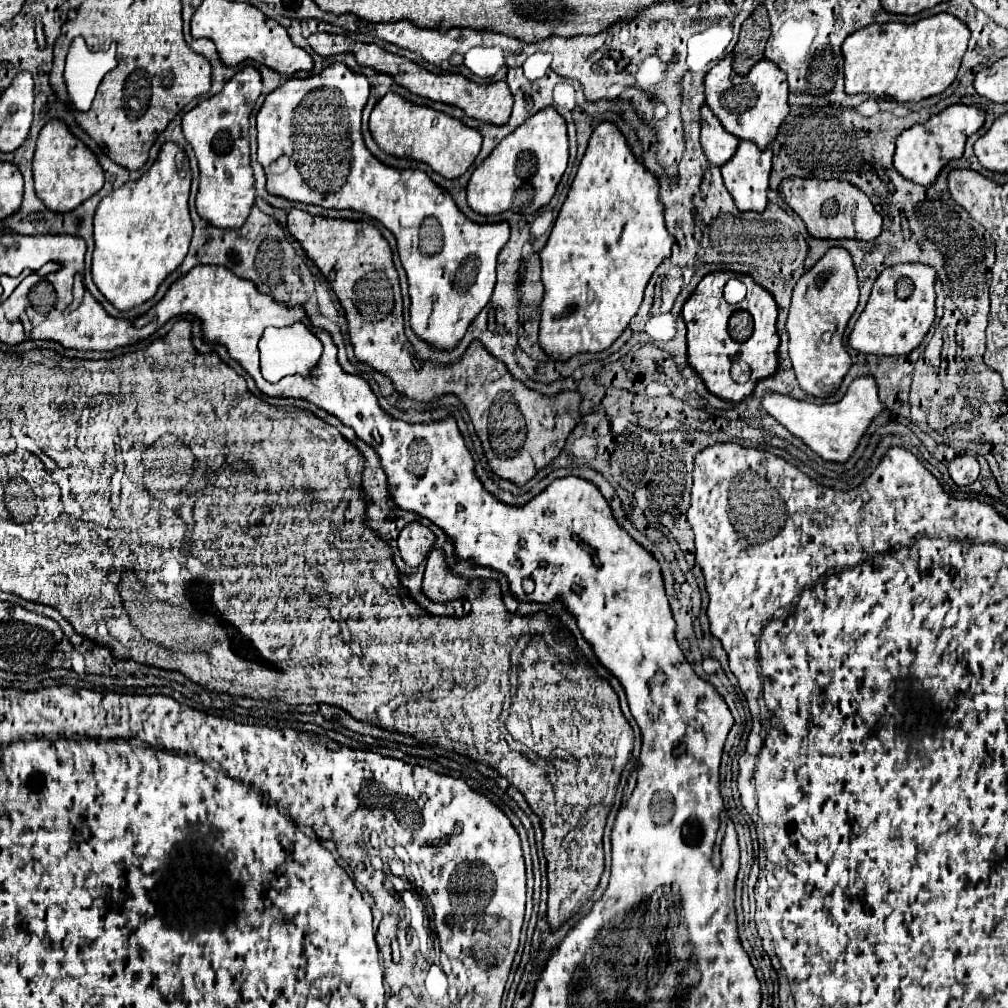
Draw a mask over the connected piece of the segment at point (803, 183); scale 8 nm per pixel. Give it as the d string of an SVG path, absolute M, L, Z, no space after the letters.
M788 179L784 199L794 213L804 221L808 233L816 239L862 239L872 241L882 231L882 217L870 199L848 181L820 179Z

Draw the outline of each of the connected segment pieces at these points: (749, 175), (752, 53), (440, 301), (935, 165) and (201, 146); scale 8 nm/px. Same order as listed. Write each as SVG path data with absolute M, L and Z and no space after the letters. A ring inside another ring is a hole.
M742 141L736 155L722 167L728 193L740 211L762 213L768 205L768 177L772 171L772 151L760 151L750 141Z
M758 5L752 15L742 23L740 39L732 51L732 69L738 75L748 75L750 69L764 59L764 47L770 37L770 21L764 5Z
M330 63L324 71L306 79L288 79L284 85L266 95L264 105L256 115L258 123L258 161L266 169L266 191L290 201L330 207L330 209L354 209L378 219L390 229L398 241L398 255L408 275L410 293L410 327L418 339L426 341L434 349L450 351L466 335L470 323L488 305L496 283L496 257L510 237L508 223L478 225L472 223L452 201L450 193L438 187L420 169L394 169L380 163L364 145L360 133L362 107L368 101L370 83L364 75L350 71L344 63ZM278 157L290 157L290 167L284 173L270 173L268 167ZM434 245L442 245L440 253L434 253Z
M950 105L942 113L930 117L924 125L914 125L898 135L896 139L896 153L894 153L894 167L896 171L918 185L932 185L940 171L952 161L960 159L964 153L966 139L976 133L984 125L984 117L976 107L968 105Z
M246 67L244 71L236 73L218 95L200 101L182 117L182 131L192 145L200 167L200 189L196 195L196 207L200 217L214 227L242 227L254 205L256 179L250 165L248 119L256 99L260 97L260 91L262 77L258 69Z

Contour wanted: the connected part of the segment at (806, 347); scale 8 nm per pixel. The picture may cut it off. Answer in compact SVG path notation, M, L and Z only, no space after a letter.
M832 247L826 255L806 271L792 295L792 307L786 321L790 335L790 359L800 387L814 397L830 397L838 391L842 379L852 367L852 359L844 349L844 329L858 305L858 279L852 257L846 249Z

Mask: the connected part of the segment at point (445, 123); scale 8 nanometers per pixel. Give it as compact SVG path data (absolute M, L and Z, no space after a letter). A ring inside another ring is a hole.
M386 93L376 103L370 115L370 133L378 147L388 155L422 161L446 179L456 179L464 175L474 163L482 145L482 135L466 127L462 121L434 111L426 105L408 103L398 93Z

